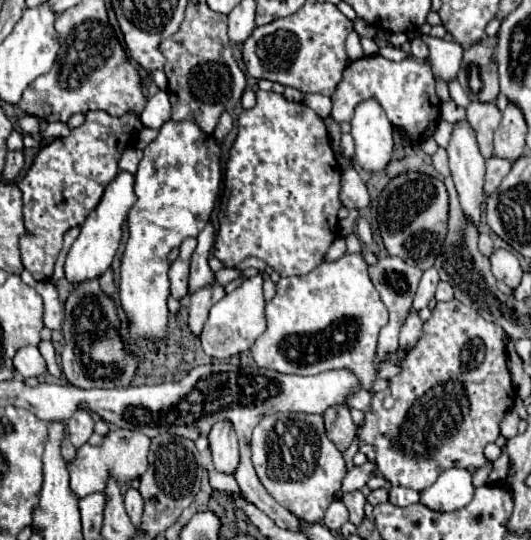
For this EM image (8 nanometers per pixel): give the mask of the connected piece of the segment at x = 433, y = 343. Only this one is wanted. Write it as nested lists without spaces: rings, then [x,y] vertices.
[[[451,299],[435,305],[433,317],[423,323],[421,337],[415,347],[407,349],[403,357],[397,357],[395,351],[385,355],[385,363],[395,363],[401,371],[389,379],[387,389],[371,397],[371,409],[365,411],[363,425],[355,427],[355,435],[359,439],[359,447],[371,445],[375,449],[375,463],[391,485],[405,485],[415,491],[423,491],[433,485],[445,469],[463,467],[475,471],[485,465],[487,459],[483,457],[483,447],[497,439],[499,421],[515,401],[515,389],[507,371],[501,337],[503,329],[499,325],[483,319],[475,309],[459,303],[457,299]]]

